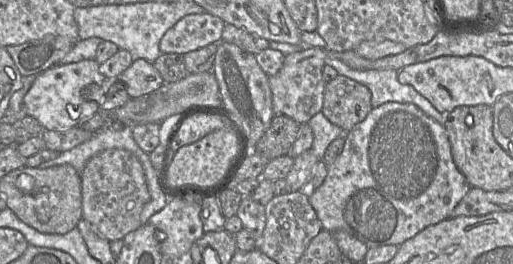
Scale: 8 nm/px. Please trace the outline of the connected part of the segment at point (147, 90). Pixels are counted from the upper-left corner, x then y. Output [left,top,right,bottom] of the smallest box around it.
[118,59,164,98]

